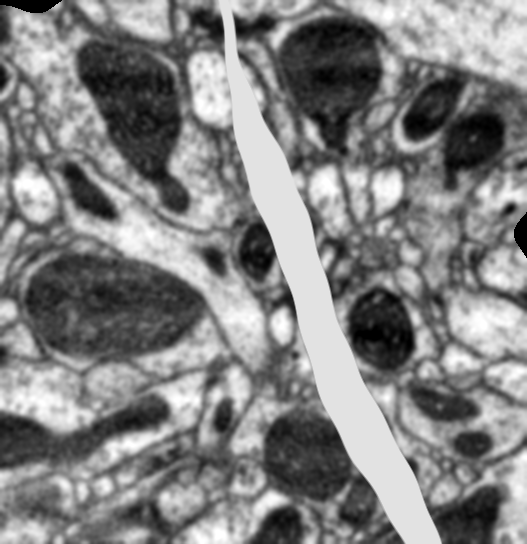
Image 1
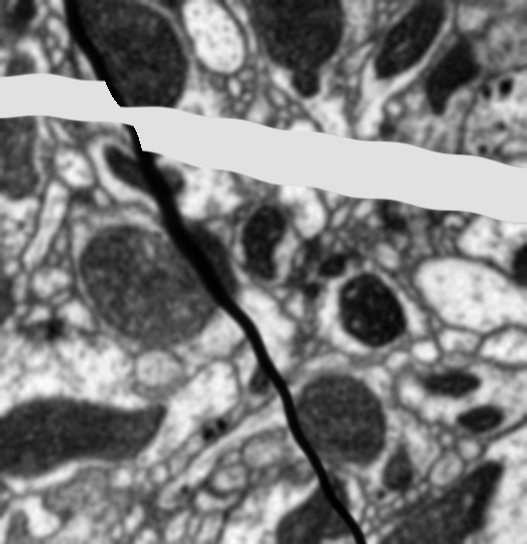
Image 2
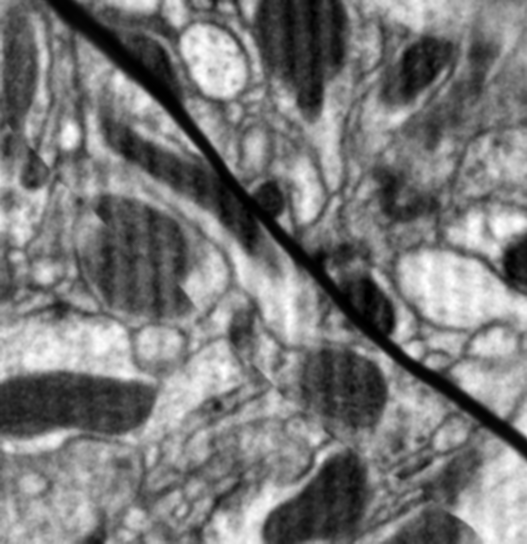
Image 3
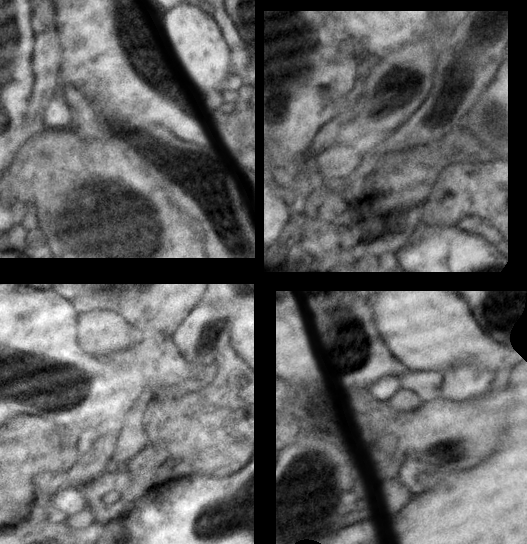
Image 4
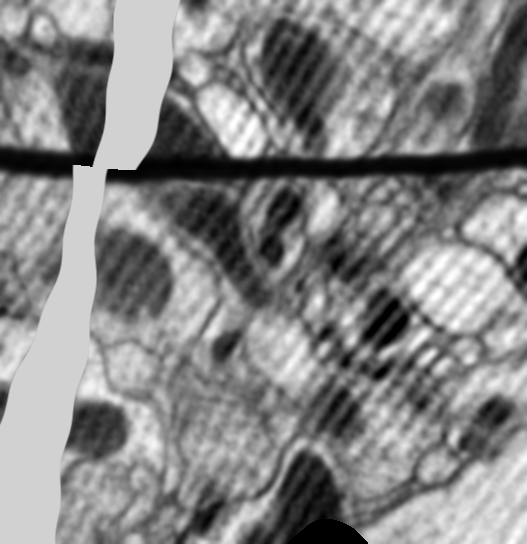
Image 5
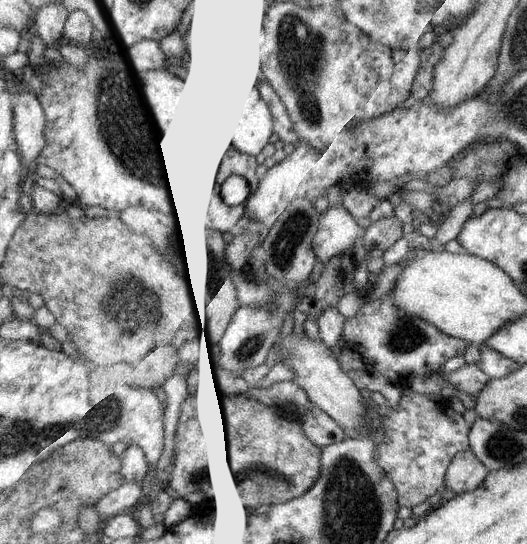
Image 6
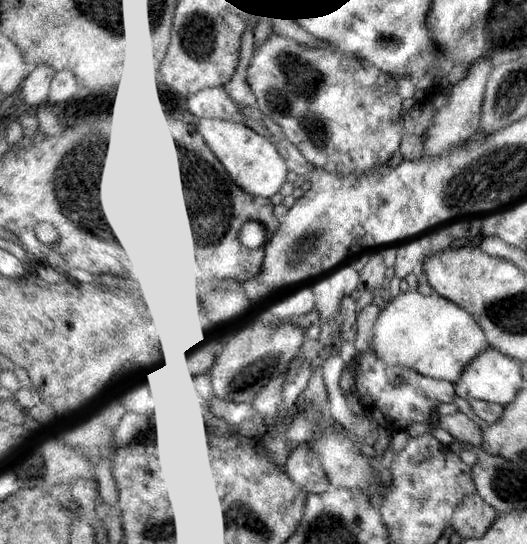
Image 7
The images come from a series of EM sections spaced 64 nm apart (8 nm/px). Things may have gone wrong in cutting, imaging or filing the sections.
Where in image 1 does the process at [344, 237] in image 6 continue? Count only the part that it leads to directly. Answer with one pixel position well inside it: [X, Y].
[327, 193]

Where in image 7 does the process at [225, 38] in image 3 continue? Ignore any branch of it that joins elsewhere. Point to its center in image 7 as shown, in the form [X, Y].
[256, 164]

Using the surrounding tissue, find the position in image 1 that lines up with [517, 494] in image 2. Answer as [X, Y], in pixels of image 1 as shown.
[513, 518]

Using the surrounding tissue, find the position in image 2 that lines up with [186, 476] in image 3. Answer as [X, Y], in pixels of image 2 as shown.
[197, 493]

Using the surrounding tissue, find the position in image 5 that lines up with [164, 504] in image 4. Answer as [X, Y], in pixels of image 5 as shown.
[209, 531]

